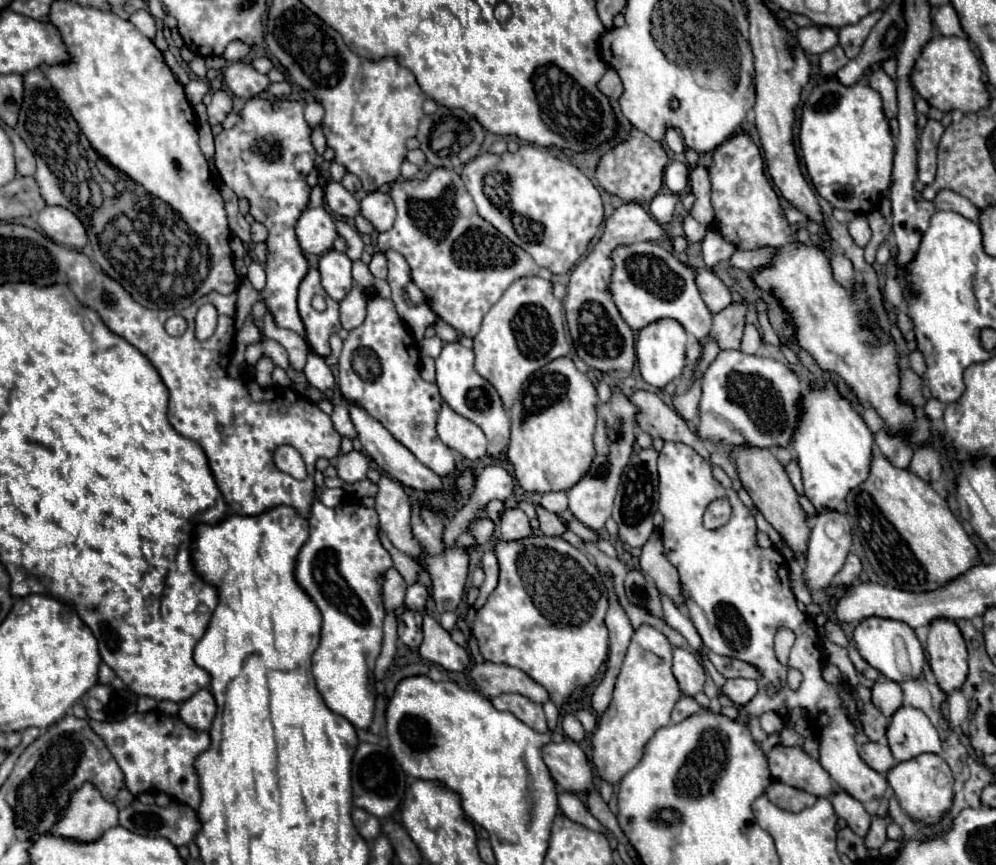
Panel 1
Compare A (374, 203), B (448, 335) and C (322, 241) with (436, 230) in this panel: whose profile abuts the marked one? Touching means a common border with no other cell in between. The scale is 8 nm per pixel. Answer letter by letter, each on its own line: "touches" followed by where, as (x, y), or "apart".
A: touches (395, 212)
B: touches (451, 326)
C: apart

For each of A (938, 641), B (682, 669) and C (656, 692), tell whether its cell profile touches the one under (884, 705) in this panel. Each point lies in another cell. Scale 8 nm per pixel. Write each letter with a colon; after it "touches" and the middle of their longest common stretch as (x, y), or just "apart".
A: apart
B: apart
C: apart

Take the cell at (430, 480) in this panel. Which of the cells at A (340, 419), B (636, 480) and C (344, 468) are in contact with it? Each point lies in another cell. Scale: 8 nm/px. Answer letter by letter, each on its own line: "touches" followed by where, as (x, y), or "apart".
A: touches (350, 418)
B: apart
C: touches (368, 452)

